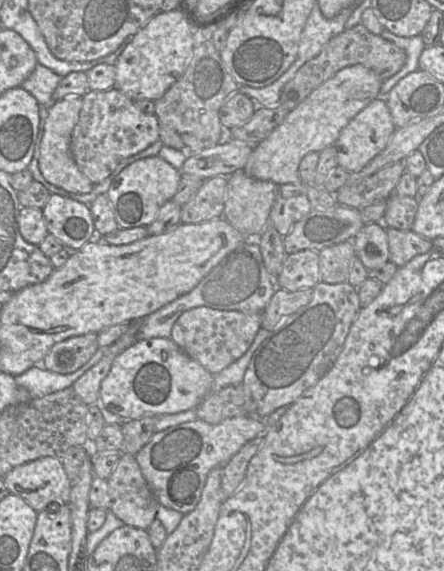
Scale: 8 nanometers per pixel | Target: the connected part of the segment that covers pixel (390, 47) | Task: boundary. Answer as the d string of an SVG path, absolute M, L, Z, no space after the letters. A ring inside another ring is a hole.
M357 24L351 29L332 37L313 59L307 61L282 88L279 104L287 110L293 110L300 102L308 97L312 91L326 82L343 68L361 64L376 73L382 81L395 75L405 64L405 51L393 42L375 35L367 30L363 24Z

